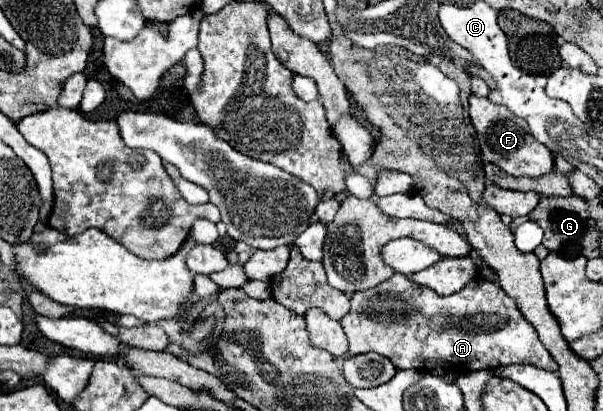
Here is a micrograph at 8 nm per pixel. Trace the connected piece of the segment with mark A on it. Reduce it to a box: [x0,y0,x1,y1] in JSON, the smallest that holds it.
[340,273,556,373]

